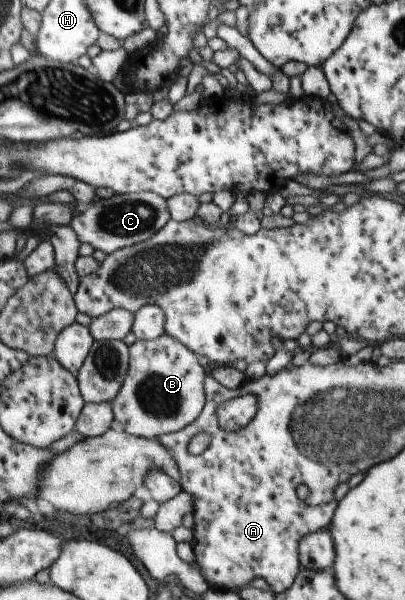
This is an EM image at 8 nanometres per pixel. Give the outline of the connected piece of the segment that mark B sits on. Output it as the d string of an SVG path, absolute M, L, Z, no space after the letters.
M162 334L151 340L135 340L128 346L124 381L110 402L113 418L134 437L152 439L182 429L196 419L204 405L204 371L198 357L182 343Z

